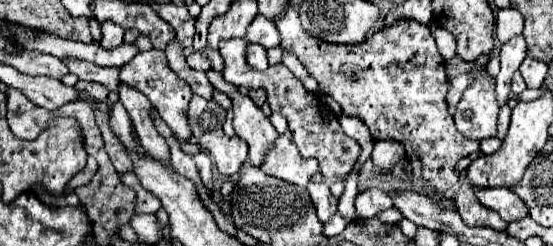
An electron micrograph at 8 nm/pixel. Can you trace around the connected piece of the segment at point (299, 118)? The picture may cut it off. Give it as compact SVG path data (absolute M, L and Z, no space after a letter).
M240 38L222 42L220 54L224 58L224 78L226 78L226 82L234 84L236 88L240 88L240 86L248 86L248 88L254 88L254 90L264 88L270 110L280 112L288 120L294 144L298 146L298 150L306 158L316 158L320 162L320 174L324 178L348 176L352 166L356 164L356 160L360 156L360 144L356 140L348 138L342 132L336 114L332 114L330 108L322 100L318 100L316 94L308 92L304 88L304 84L284 64L269 66L264 72L250 70L248 62L246 62L246 46L248 46L248 42L240 40Z

